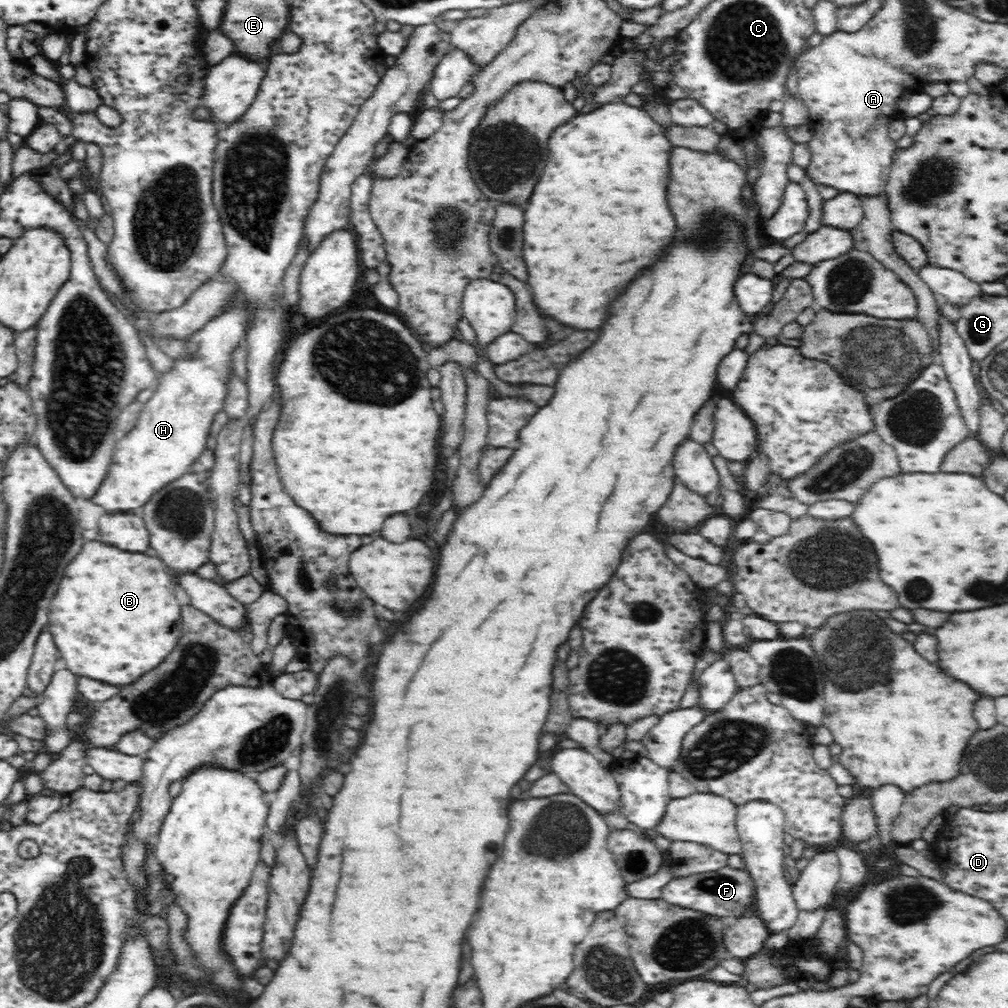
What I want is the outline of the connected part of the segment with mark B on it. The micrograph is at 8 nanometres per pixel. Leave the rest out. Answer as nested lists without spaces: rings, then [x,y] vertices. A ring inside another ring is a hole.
[[[139,511],[105,512],[99,518],[99,530],[101,541],[86,540],[82,552],[66,568],[58,592],[50,604],[48,628],[70,672],[114,686],[124,686],[138,680],[144,672],[156,668],[174,650],[182,636],[182,607],[174,592],[174,575],[166,572],[166,566],[158,558],[138,554],[146,552],[149,546],[149,532]]]

